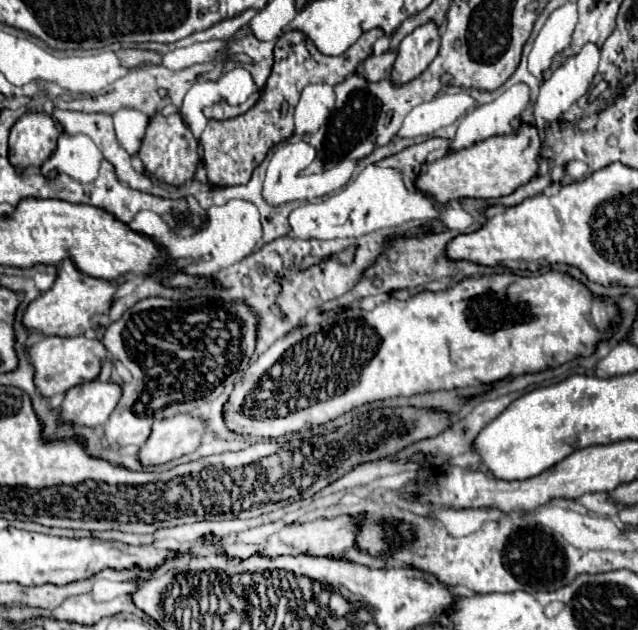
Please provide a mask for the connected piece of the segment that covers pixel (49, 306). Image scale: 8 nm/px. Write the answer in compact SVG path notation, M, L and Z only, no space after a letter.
M64 259L62 265L58 267L56 283L52 285L50 291L42 293L38 299L34 299L28 305L22 323L30 331L42 331L44 335L60 335L60 337L84 335L88 329L98 325L100 315L108 313L120 285L122 281L104 281L104 279L88 277L74 265L72 259Z

